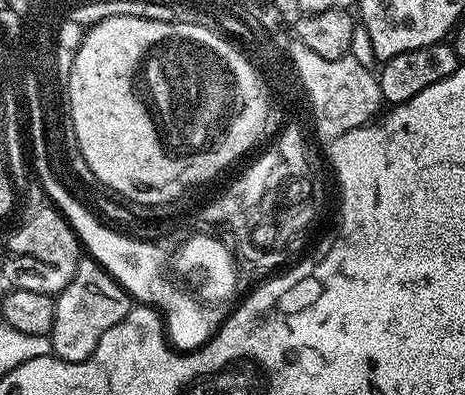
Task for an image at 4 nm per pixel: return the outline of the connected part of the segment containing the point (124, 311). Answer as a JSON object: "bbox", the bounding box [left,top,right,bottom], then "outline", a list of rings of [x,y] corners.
{"bbox":[50,256,134,362],"outline":[[[90,256],[81,257],[70,284],[55,299],[54,328],[50,335],[52,354],[67,362],[85,362],[102,335],[124,319],[134,305],[132,295]]]}

